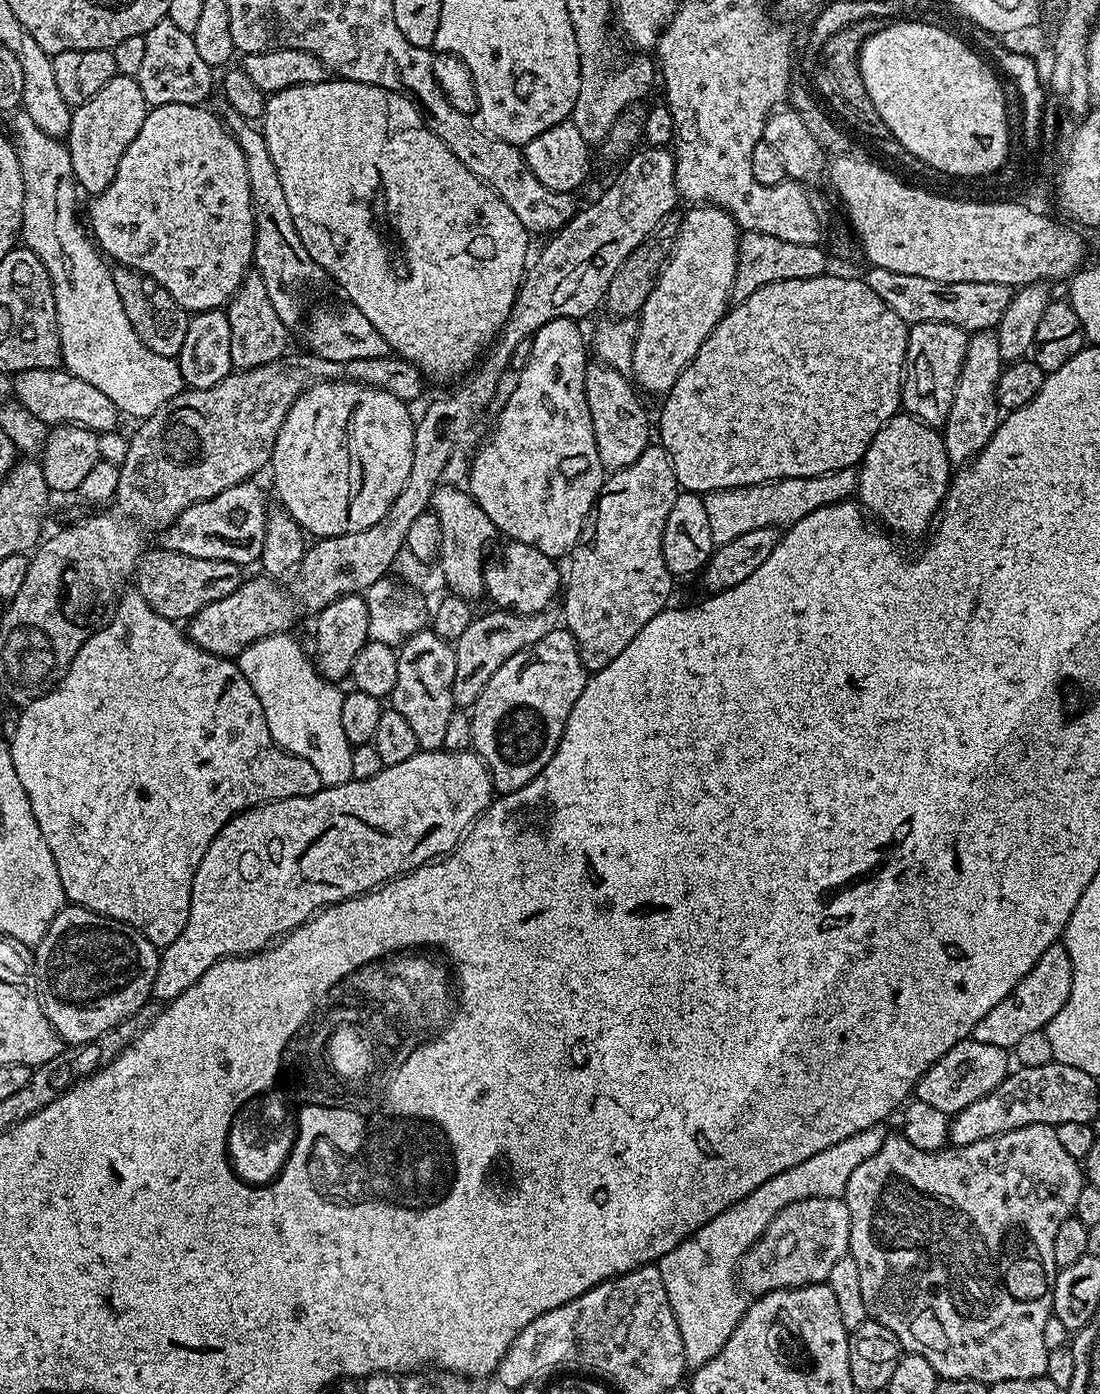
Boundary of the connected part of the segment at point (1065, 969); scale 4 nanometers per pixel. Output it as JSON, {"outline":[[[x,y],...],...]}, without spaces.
{"outline":[[[1063,942],[1051,944],[1046,954],[1042,954],[1042,958],[1038,958],[1038,962],[1026,974],[1026,978],[1022,978],[1022,982],[1018,982],[1018,986],[1014,986],[1014,990],[1010,990],[1010,994],[1006,994],[1006,998],[1002,998],[994,1010],[990,1010],[990,1014],[986,1014],[978,1026],[974,1026],[971,1039],[986,1042],[986,1046],[1015,1049],[1022,1037],[1041,1031],[1050,1018],[1054,1018],[1054,1014],[1066,1006],[1066,998],[1070,998],[1071,981],[1070,954],[1066,946]]]}

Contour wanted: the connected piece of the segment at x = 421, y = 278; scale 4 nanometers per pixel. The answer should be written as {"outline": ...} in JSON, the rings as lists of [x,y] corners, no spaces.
{"outline":[[[329,78],[317,84],[303,84],[271,93],[264,101],[262,131],[270,158],[278,169],[278,179],[282,181],[282,191],[290,205],[290,218],[294,218],[294,230],[302,238],[302,246],[314,258],[314,262],[323,268],[329,277],[340,283],[340,288],[349,296],[351,307],[362,310],[366,318],[386,338],[389,349],[401,360],[417,365],[425,377],[436,380],[452,380],[463,377],[481,359],[482,353],[500,335],[500,327],[506,322],[510,310],[516,301],[520,282],[526,275],[529,263],[528,240],[530,234],[518,222],[518,214],[502,202],[502,198],[488,184],[483,184],[476,175],[425,125],[420,111],[407,98],[388,88],[379,88],[373,84],[363,84],[353,80]]]}

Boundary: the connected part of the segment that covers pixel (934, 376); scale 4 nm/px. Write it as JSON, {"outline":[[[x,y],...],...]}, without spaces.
{"outline":[[[913,324],[909,327],[902,381],[902,408],[907,415],[915,416],[929,426],[943,426],[950,414],[950,406],[954,402],[954,390],[958,386],[958,378],[966,358],[968,338],[969,333],[949,324]]]}

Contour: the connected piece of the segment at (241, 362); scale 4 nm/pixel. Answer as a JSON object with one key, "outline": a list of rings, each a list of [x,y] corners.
{"outline":[[[249,274],[240,283],[240,289],[226,305],[230,322],[230,358],[233,369],[243,370],[266,366],[275,360],[285,359],[288,348],[289,325],[278,318],[270,303],[270,294],[259,274]]]}

